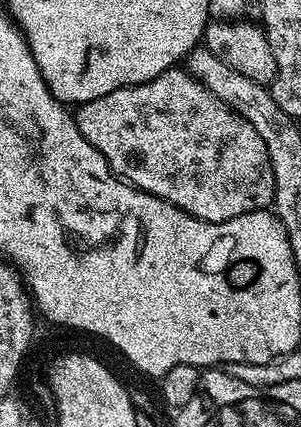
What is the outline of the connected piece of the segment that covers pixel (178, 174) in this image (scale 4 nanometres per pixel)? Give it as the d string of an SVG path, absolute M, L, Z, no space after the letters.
M184 68L168 70L138 86L128 86L127 88L119 88L115 92L107 92L107 96L99 96L99 100L80 103L76 107L75 117L79 132L105 157L107 164L117 177L124 178L138 190L147 192L151 196L159 196L163 200L175 204L180 210L199 220L226 222L256 210L270 209L273 205L273 197L277 191L275 172L271 172L271 156L267 156L267 144L263 144L263 136L259 136L259 132L255 132L255 128L251 128L251 124L247 124L247 120L243 120L243 116L239 116L239 112L235 112L219 96L211 93L202 82L192 78L189 71Z

